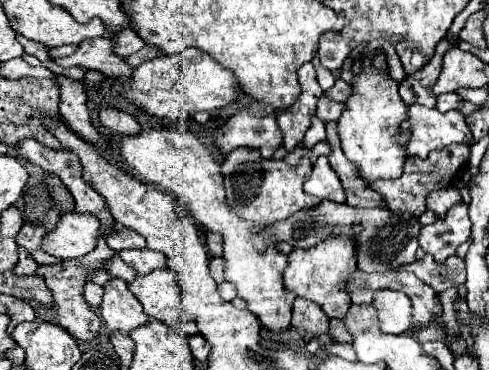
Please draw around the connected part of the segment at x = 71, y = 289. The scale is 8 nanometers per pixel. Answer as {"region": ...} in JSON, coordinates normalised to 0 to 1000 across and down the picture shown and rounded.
{"region":[[[207,641],[198,673],[186,678],[182,689],[174,689],[170,700],[135,700],[129,703],[129,711],[121,711],[121,716],[84,716],[84,722],[76,727],[76,743],[92,749],[96,776],[108,786],[112,830],[96,841],[96,835],[84,830],[76,814],[63,814],[76,862],[88,862],[88,868],[104,868],[104,873],[125,878],[125,884],[137,889],[157,922],[190,916],[190,911],[202,900],[207,862],[202,862],[202,857],[182,835],[182,824],[174,819],[174,808],[170,808],[170,765],[178,759],[178,738],[182,738],[186,727],[207,727],[207,705],[223,700],[227,689],[231,689],[231,678],[219,668],[215,646]]]}

